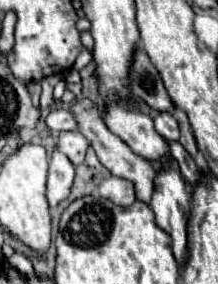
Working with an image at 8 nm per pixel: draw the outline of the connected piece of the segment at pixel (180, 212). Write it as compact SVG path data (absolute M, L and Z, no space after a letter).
M160 168L154 178L154 192L150 208L156 216L156 224L172 236L172 250L180 266L188 258L188 212L190 194L186 192L184 180L176 168Z

